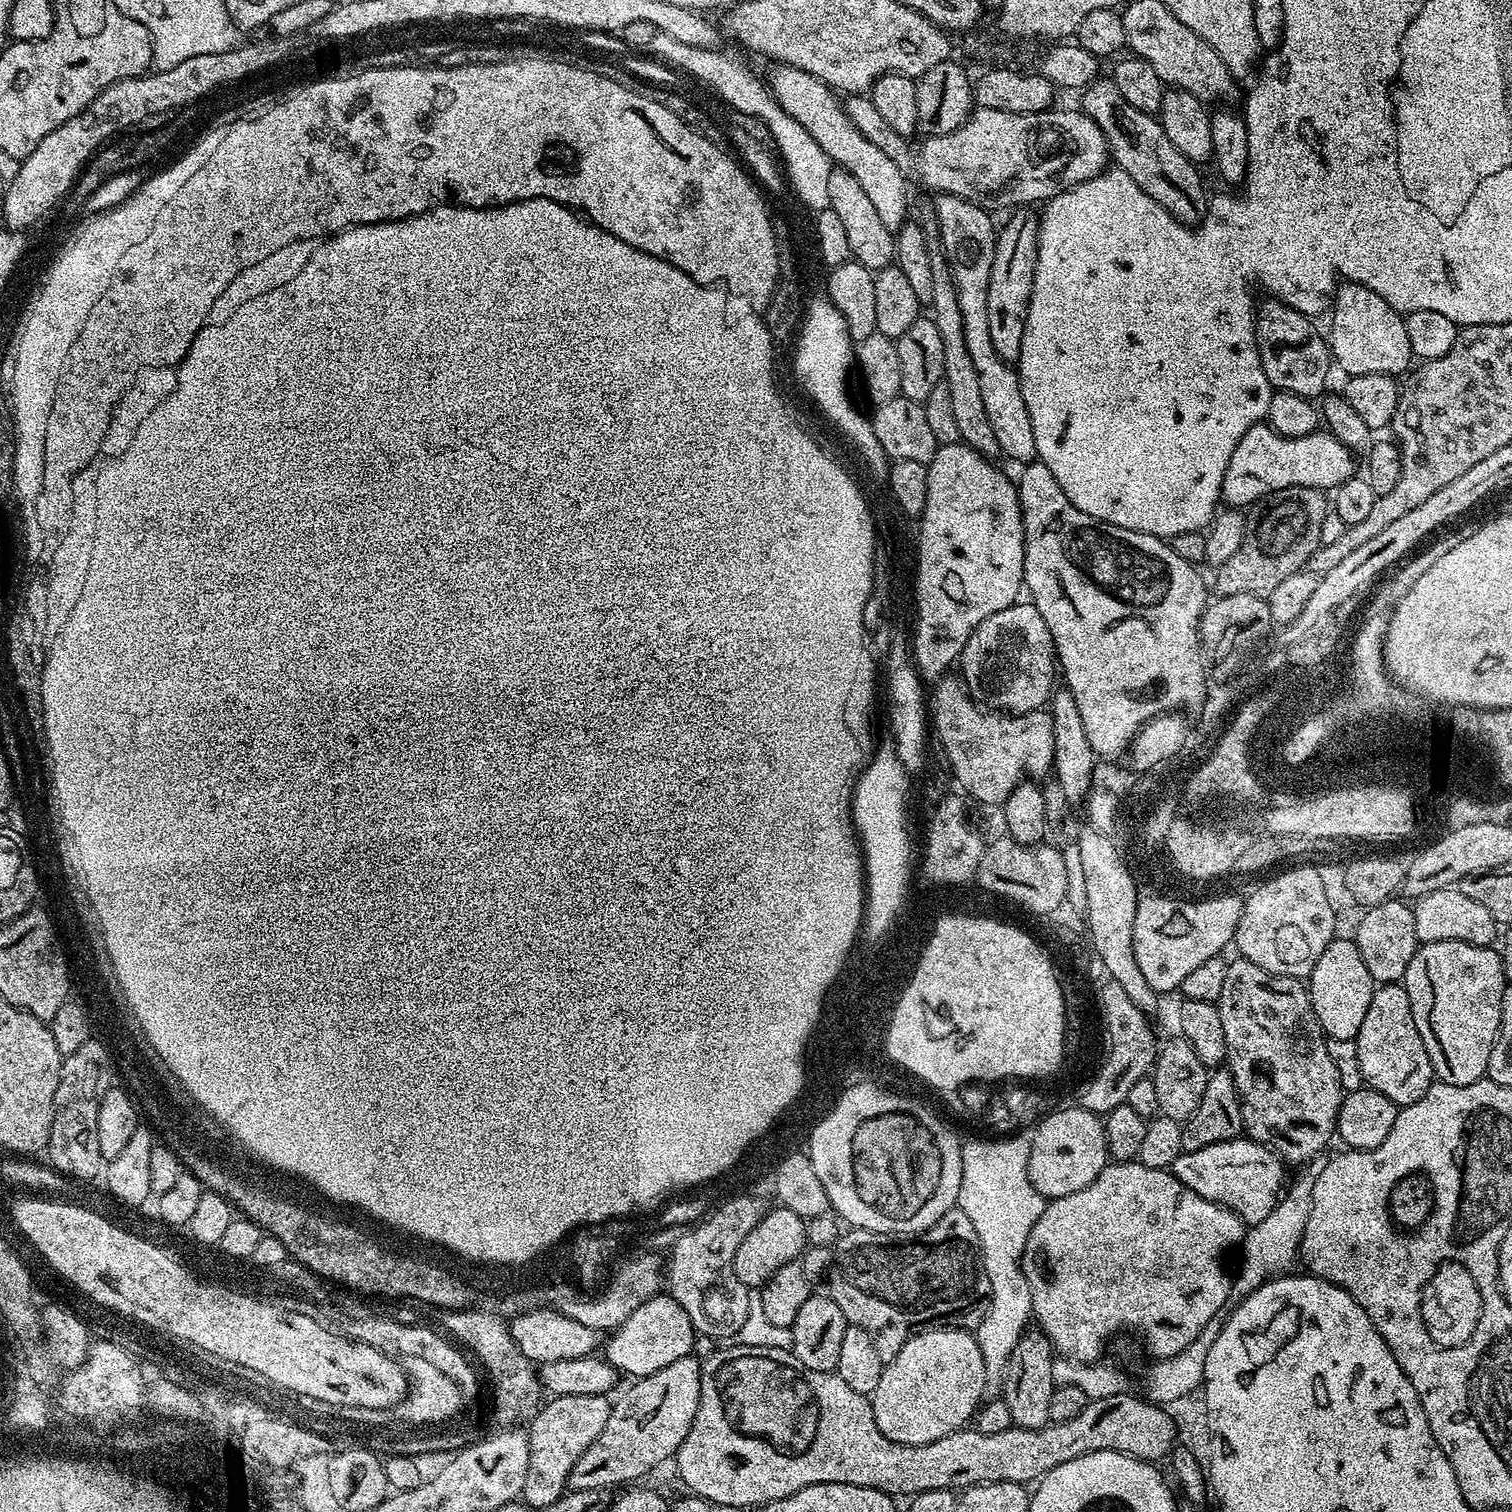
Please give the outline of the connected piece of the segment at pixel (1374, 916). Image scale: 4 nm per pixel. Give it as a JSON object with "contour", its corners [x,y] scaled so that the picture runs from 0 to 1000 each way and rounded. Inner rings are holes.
{"contour":[[[921,594],[908,601],[901,601],[901,605],[902,606],[897,611],[896,621],[901,631],[901,636],[903,636],[903,642],[906,642],[911,651],[928,649],[930,639],[933,639],[933,634],[935,634],[938,626],[934,598]]]}

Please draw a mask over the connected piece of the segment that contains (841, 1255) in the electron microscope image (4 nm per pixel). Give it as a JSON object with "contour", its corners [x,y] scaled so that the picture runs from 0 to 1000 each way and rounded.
{"contour":[[[634,798],[623,803],[618,811],[603,819],[597,816],[573,815],[569,812],[556,817],[552,823],[550,839],[546,845],[547,856],[554,861],[562,876],[570,877],[578,885],[581,898],[591,899],[601,885],[612,877],[626,877],[645,880],[653,869],[656,858],[656,849],[652,845],[652,837],[648,829],[644,808]]]}

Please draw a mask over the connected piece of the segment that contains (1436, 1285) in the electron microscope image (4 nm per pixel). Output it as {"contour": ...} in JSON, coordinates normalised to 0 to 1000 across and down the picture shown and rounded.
{"contour":[[[955,829],[947,836],[947,841],[942,844],[939,854],[937,854],[937,868],[939,868],[942,884],[944,884],[944,889],[950,894],[966,894],[966,892],[974,889],[972,881],[974,876],[976,876],[976,868],[979,868],[979,857],[976,857],[976,847],[968,841],[968,836],[964,832]]]}

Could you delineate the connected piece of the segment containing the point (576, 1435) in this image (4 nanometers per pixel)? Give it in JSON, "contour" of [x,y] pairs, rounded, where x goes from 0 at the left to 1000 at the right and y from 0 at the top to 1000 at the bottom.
{"contour":[[[380,922],[363,925],[359,931],[351,937],[352,942],[349,942],[349,969],[345,992],[353,999],[358,999],[364,996],[376,984],[377,972],[385,964],[386,960],[398,948],[403,931],[402,923]]]}

